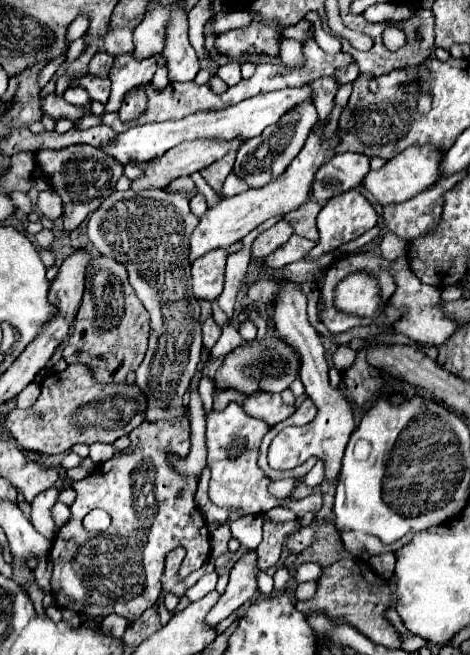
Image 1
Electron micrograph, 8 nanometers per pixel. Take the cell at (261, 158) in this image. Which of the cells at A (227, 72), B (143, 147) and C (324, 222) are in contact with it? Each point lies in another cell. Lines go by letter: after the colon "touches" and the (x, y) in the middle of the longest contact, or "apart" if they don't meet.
A: apart
B: touches (279, 119)
C: apart

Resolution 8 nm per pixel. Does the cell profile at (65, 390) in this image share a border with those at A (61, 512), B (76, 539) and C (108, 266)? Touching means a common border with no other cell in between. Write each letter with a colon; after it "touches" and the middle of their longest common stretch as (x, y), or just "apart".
A: apart
B: touches (135, 427)
C: touches (92, 375)

